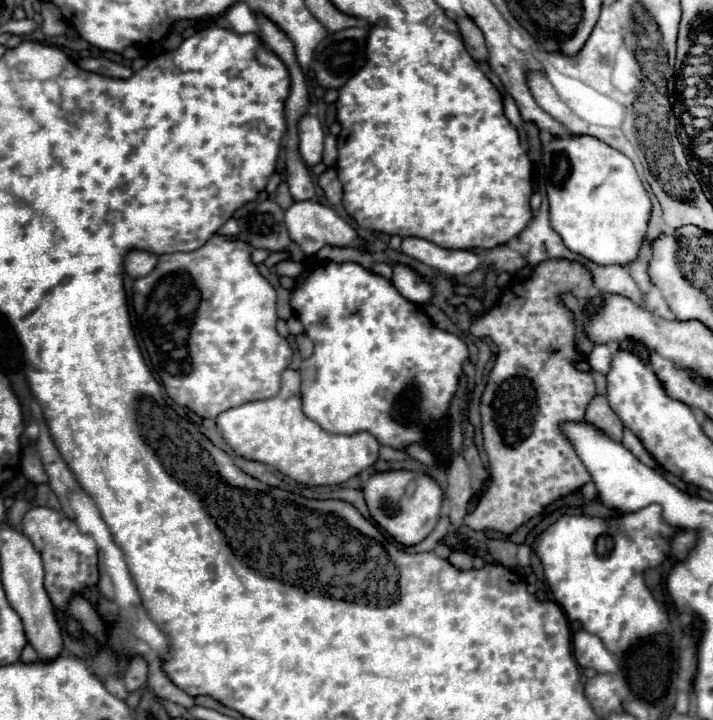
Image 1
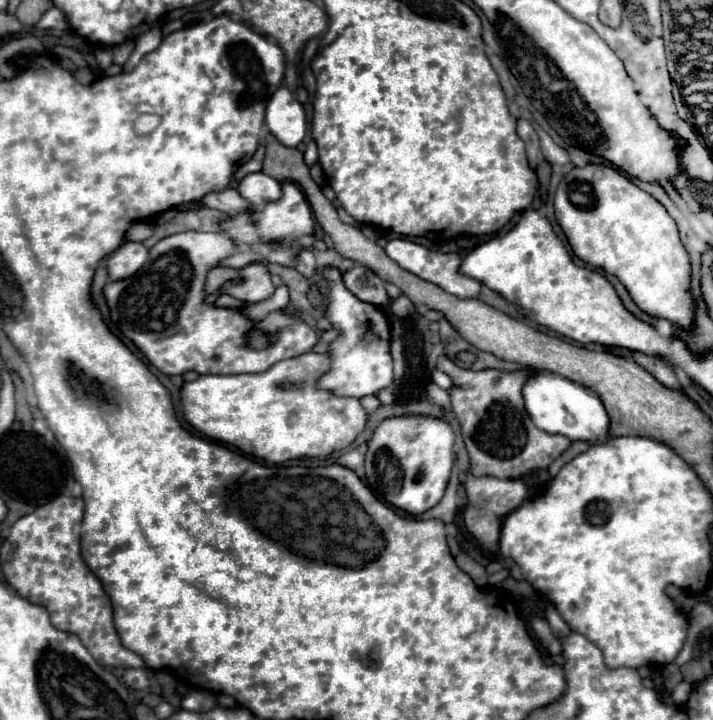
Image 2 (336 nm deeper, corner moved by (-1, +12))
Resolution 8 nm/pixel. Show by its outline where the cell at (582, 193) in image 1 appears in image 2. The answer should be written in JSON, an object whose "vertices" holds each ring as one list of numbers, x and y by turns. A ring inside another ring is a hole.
{"vertices":[[587,164,585,168,573,168,559,184,555,194,555,216,559,226,563,228,575,256,591,266,603,268,607,274,619,278,619,282,627,288,633,302,653,318,665,318,673,326,691,332,695,326,695,300,691,296,691,260,689,254,679,240,677,224,667,214,667,210,639,186,631,184,627,176,617,172,611,166]]}

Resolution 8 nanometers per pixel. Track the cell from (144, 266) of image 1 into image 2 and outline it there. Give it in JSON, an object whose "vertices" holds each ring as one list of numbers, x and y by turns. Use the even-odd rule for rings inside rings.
{"vertices":[[127,242,117,248,107,260,109,280,123,280,133,276,147,260,149,252,141,242]]}

